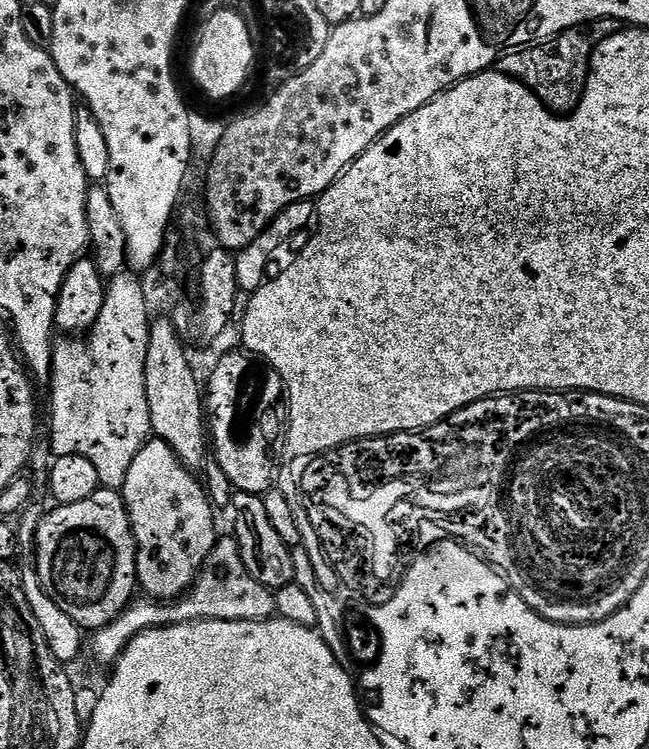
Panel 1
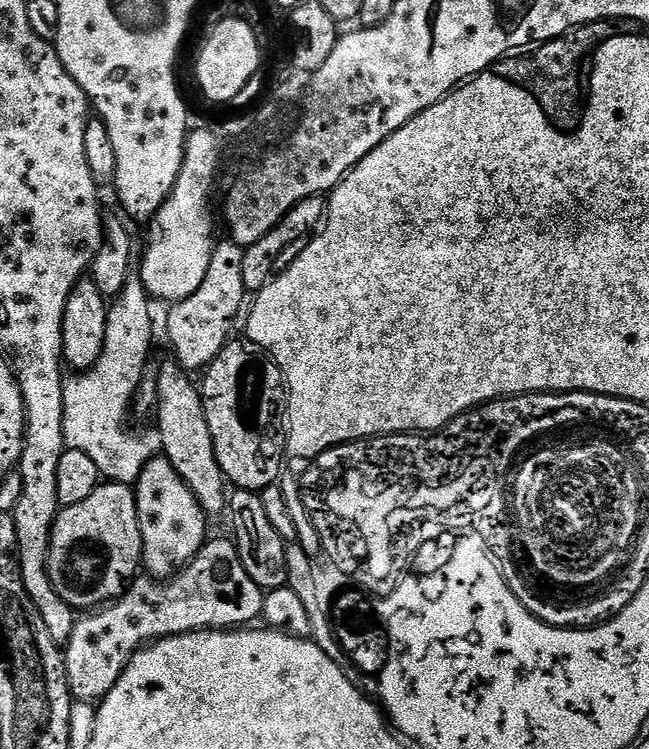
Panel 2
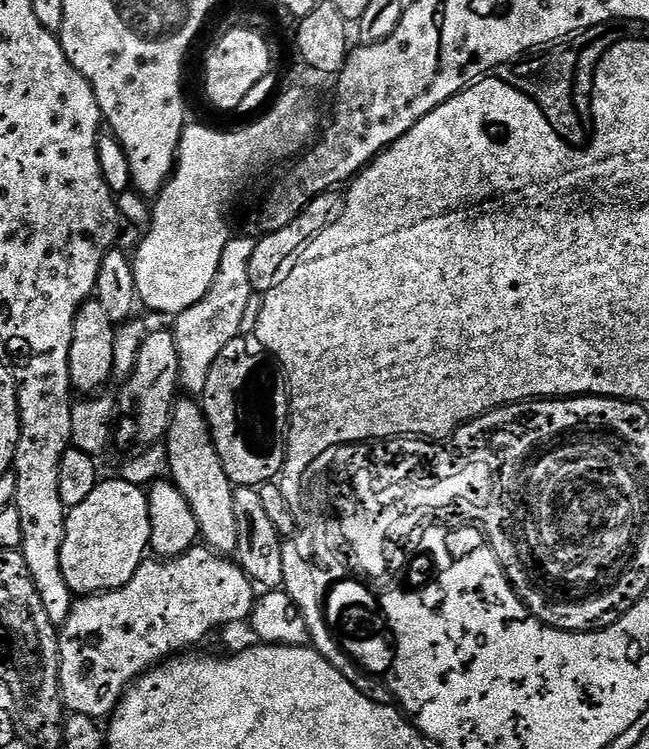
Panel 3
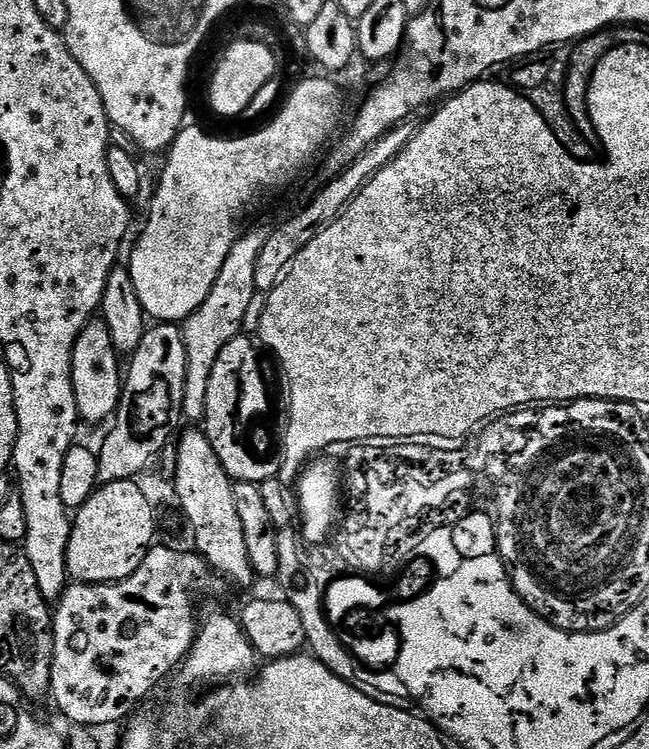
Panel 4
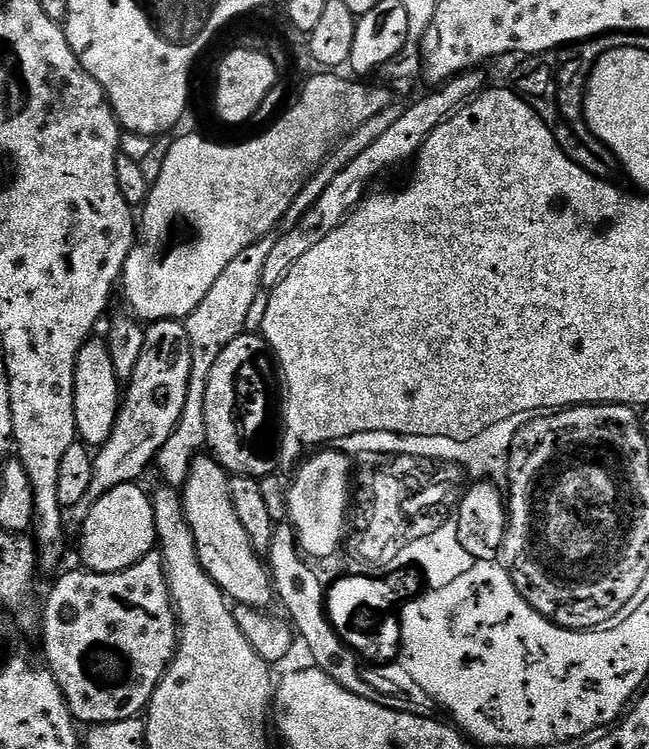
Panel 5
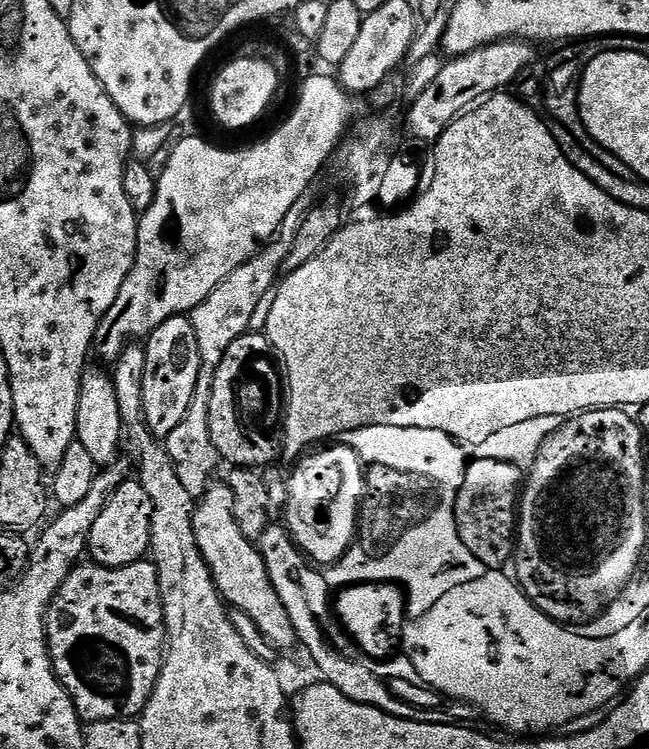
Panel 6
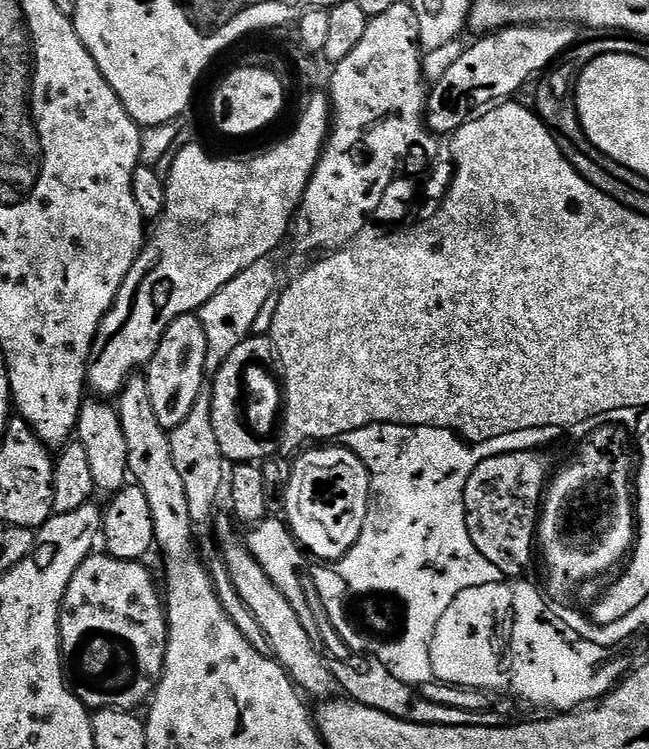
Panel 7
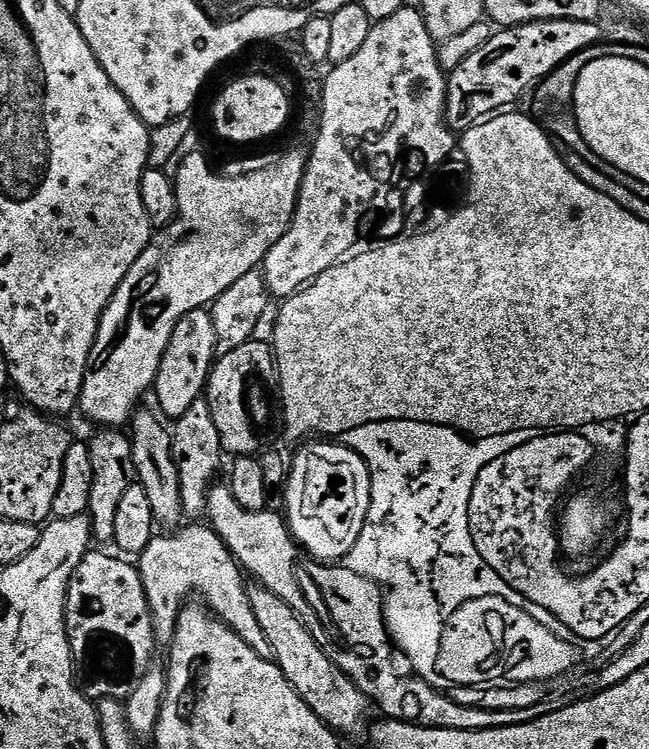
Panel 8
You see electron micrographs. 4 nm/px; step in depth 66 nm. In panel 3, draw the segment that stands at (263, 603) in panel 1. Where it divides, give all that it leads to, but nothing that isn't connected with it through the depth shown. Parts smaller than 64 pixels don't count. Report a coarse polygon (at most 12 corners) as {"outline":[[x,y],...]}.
{"outline":[[207,546],[148,558],[59,629],[69,713],[133,680],[258,597]]}

